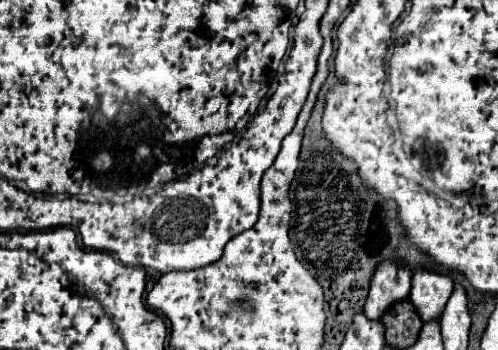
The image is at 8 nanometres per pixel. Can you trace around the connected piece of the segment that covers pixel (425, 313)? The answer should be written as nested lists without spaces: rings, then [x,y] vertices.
[[[419,268],[413,276],[413,288],[409,300],[423,322],[433,322],[441,318],[451,294],[453,294],[453,282],[447,276],[439,276]]]

